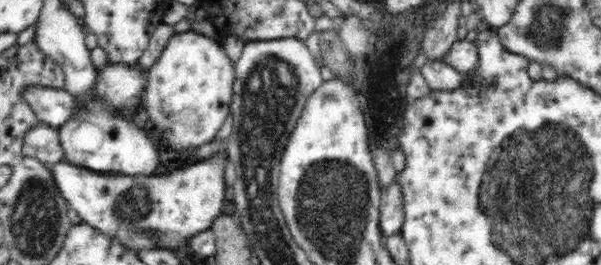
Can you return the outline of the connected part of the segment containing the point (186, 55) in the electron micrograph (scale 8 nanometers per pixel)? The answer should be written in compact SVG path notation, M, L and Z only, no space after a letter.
M195 30L173 34L168 38L161 56L151 66L147 74L143 92L142 107L147 110L153 128L159 132L163 142L175 152L185 152L211 143L219 126L229 116L232 95L234 62L229 59L221 42L211 39Z

